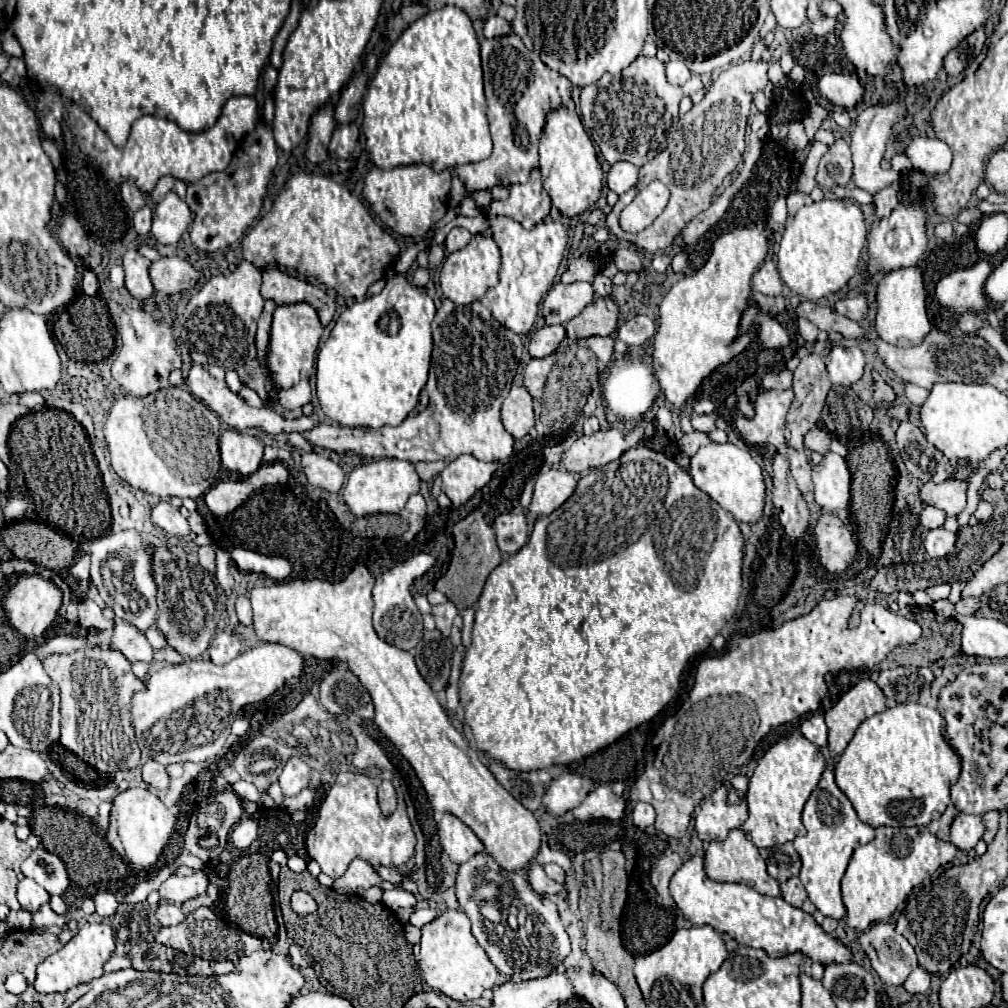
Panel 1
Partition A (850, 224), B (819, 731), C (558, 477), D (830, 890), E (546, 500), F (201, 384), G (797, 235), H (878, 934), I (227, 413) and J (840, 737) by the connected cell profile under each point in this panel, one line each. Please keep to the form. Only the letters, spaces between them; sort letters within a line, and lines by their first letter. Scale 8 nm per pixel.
A G
B
C E
D
F I
H
J

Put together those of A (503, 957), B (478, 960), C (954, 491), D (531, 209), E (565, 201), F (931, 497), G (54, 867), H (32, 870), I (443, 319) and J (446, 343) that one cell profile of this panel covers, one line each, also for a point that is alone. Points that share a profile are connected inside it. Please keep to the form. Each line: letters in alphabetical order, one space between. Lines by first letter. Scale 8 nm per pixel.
A
B
C F
D
E
G H
I J

